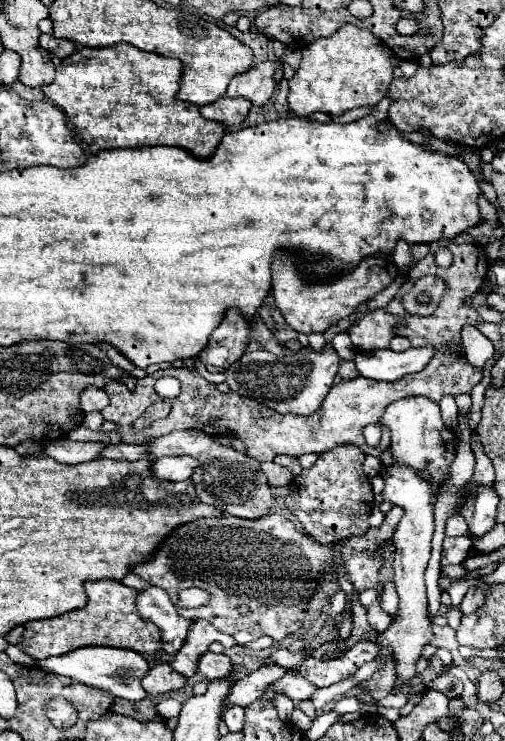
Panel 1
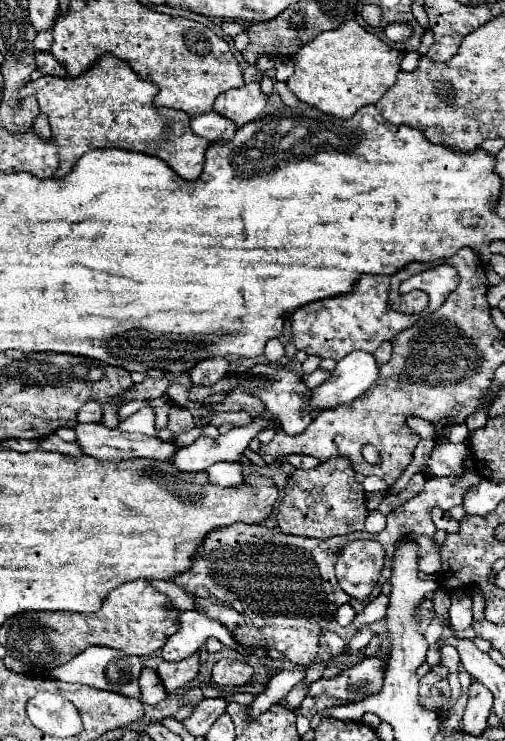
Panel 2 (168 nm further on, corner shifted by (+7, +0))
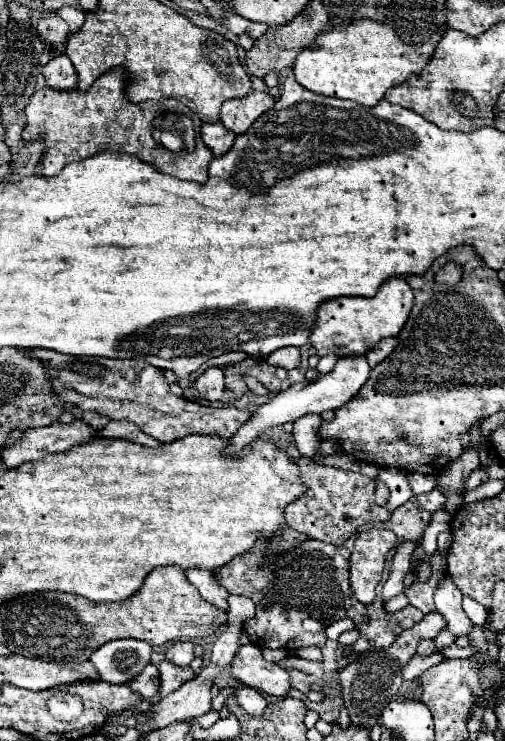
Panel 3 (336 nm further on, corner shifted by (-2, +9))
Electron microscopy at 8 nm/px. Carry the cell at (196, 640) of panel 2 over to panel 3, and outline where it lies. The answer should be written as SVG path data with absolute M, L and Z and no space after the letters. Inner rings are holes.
M174 642L166 648L166 660L172 662L178 668L186 668L190 666L190 662L194 660L194 644L190 642Z

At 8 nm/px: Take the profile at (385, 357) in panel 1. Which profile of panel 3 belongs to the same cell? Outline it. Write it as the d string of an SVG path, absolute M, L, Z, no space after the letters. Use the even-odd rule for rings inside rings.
M364 356L340 358L338 364L336 364L336 368L330 374L318 376L312 382L304 380L300 384L292 384L288 390L278 392L268 404L260 406L250 416L250 420L240 428L240 432L236 432L230 438L230 446L226 448L226 452L238 452L238 450L242 450L246 444L250 444L250 440L256 440L258 434L264 432L270 426L282 426L286 422L294 422L294 420L306 416L306 414L322 414L326 410L336 410L336 408L344 406L346 402L350 402L358 394L358 390L366 384L368 376L370 376L370 366L368 366L368 362L366 362Z

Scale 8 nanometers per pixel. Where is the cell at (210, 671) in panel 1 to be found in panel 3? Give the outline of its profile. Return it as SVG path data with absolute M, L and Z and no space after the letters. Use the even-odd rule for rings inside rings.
M246 644L238 650L232 662L232 676L242 684L270 696L284 698L292 688L288 672L274 662L266 662L262 648L254 644Z

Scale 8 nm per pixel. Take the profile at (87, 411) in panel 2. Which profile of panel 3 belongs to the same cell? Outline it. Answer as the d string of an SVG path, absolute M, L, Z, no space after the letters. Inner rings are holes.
M84 412L84 418L82 418L90 428L94 428L94 430L102 430L110 420L106 418L106 416L102 416L102 414L98 414L98 412Z

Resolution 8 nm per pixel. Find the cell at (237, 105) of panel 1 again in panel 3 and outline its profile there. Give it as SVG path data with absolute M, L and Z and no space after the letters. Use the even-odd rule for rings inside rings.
M218 122L218 124L202 124L200 138L214 156L222 156L232 148L236 136L230 130L222 128L222 124Z

